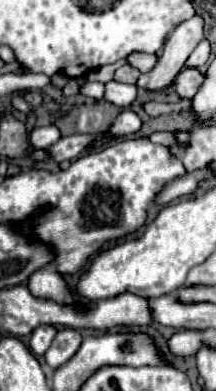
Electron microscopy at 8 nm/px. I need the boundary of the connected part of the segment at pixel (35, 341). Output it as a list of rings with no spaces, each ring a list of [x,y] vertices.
[[[40,325],[36,331],[32,331],[32,337],[30,337],[30,349],[32,349],[32,353],[36,351],[36,355],[44,355],[48,351],[48,347],[52,345],[56,333],[58,331],[52,325]]]

